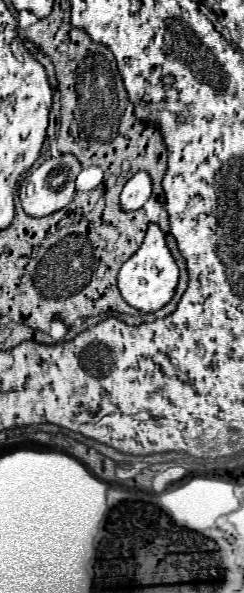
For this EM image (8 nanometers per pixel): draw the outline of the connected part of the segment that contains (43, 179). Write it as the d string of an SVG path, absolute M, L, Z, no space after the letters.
M60 154L60 156L52 156L46 162L42 162L36 170L32 170L22 186L20 186L20 202L22 208L28 216L48 216L52 212L62 210L72 198L74 198L74 180L80 172L80 162L74 154Z

